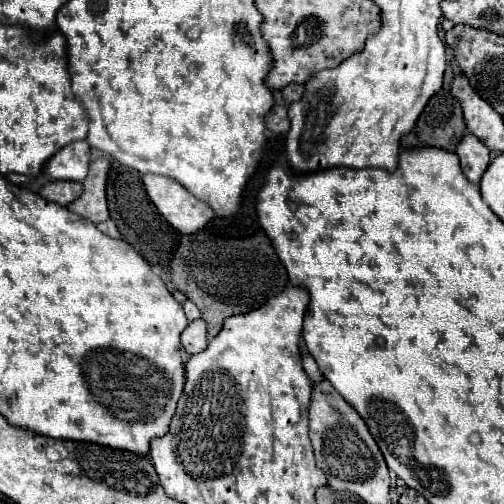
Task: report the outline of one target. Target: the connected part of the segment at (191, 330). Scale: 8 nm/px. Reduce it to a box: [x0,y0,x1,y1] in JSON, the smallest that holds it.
[182,318,208,354]

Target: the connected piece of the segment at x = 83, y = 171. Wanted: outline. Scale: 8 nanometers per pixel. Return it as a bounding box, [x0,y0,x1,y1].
[44,140,90,182]

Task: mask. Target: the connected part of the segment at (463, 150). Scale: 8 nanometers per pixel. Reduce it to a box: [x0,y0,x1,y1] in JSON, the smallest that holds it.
[456,134,490,184]

